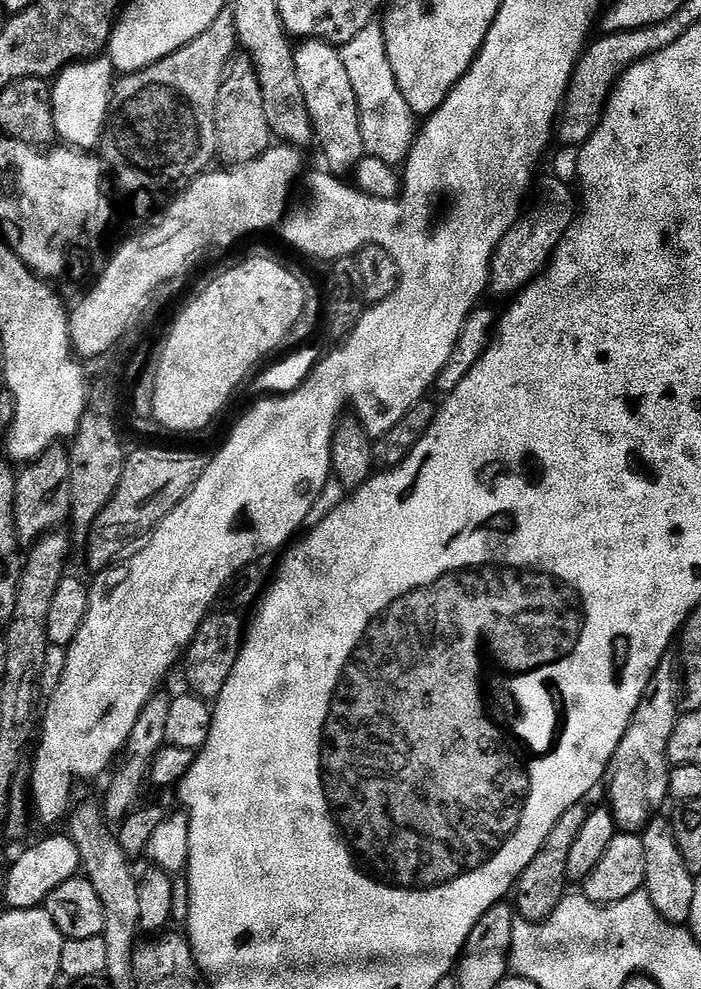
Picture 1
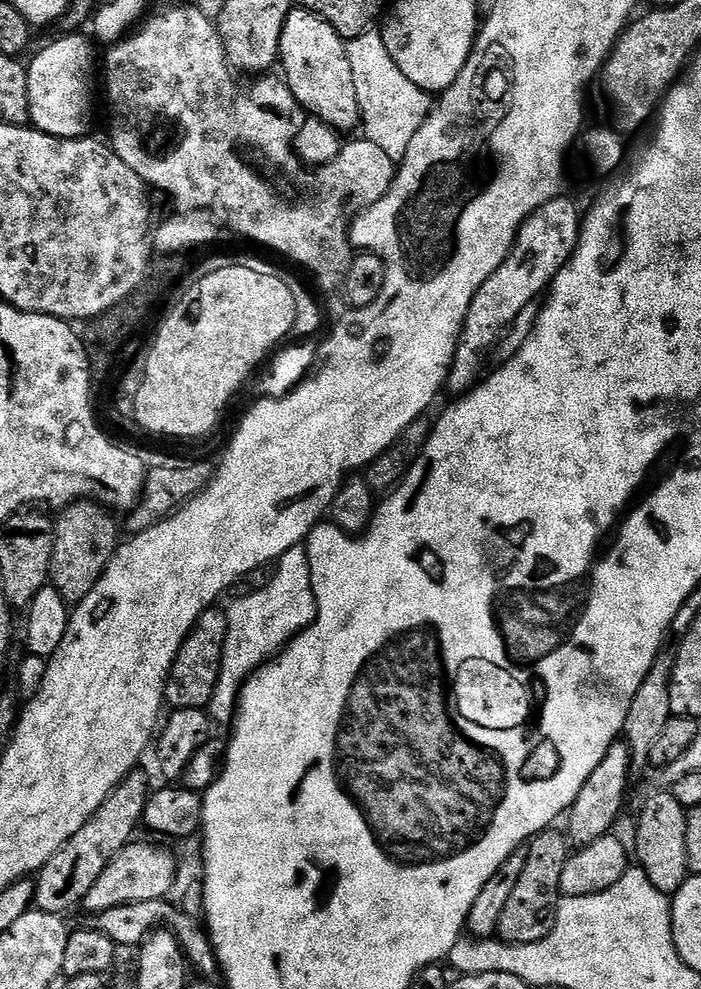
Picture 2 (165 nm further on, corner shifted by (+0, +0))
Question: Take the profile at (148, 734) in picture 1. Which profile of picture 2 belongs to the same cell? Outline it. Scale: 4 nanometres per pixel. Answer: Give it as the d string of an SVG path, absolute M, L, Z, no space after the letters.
M143 770L130 773L111 792L102 806L82 826L72 839L60 848L37 873L35 879L35 907L44 913L65 915L74 906L79 907L106 866L131 843L136 828L144 819L144 807L150 795L148 776Z

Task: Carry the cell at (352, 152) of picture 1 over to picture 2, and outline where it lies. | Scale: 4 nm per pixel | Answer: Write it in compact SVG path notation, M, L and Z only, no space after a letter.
M293 7L282 30L278 64L281 69L284 67L284 83L309 117L321 120L341 134L352 132L355 128L357 131L361 127L358 90L354 90L348 46L330 22L308 8Z

